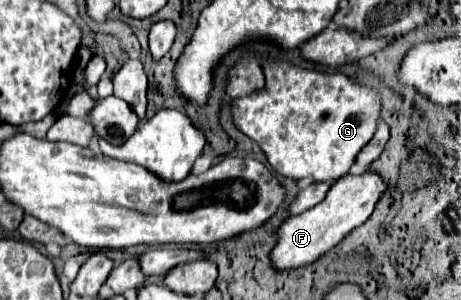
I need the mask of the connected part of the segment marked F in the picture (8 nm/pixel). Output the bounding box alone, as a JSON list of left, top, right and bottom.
[271,170,387,270]

